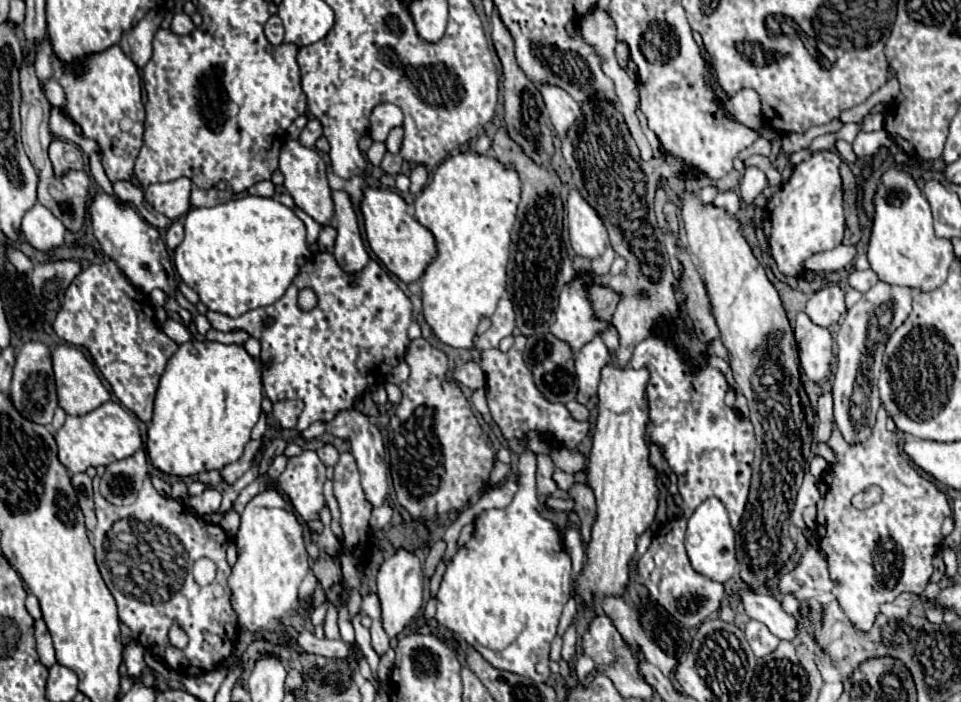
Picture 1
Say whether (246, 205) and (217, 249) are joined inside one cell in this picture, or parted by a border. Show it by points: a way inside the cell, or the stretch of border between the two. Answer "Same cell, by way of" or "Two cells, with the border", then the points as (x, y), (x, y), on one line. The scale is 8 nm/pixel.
Same cell, by way of (229, 228)

